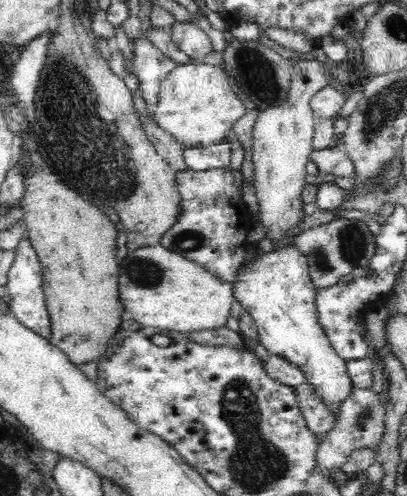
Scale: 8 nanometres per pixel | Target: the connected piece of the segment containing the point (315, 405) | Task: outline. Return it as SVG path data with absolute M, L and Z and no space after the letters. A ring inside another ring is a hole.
M302 383L295 387L295 396L298 410L302 413L306 427L316 435L316 441L320 444L321 436L334 428L336 419L326 408L326 403L320 401L314 394L314 387L308 383Z

